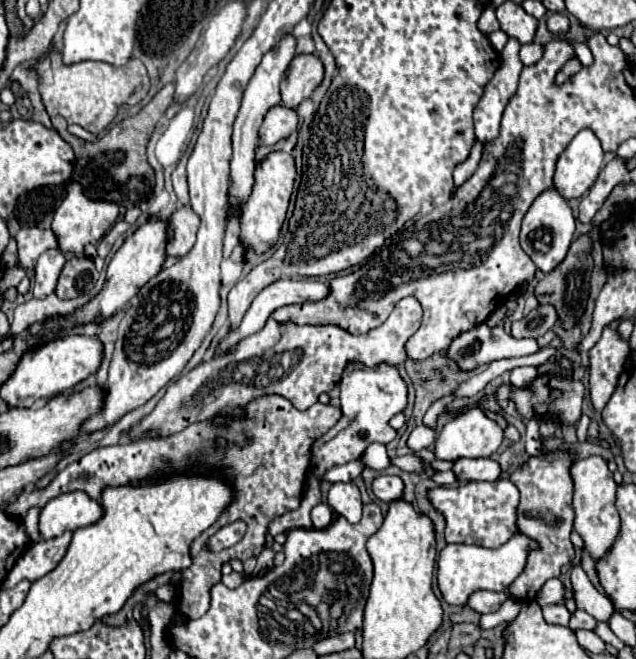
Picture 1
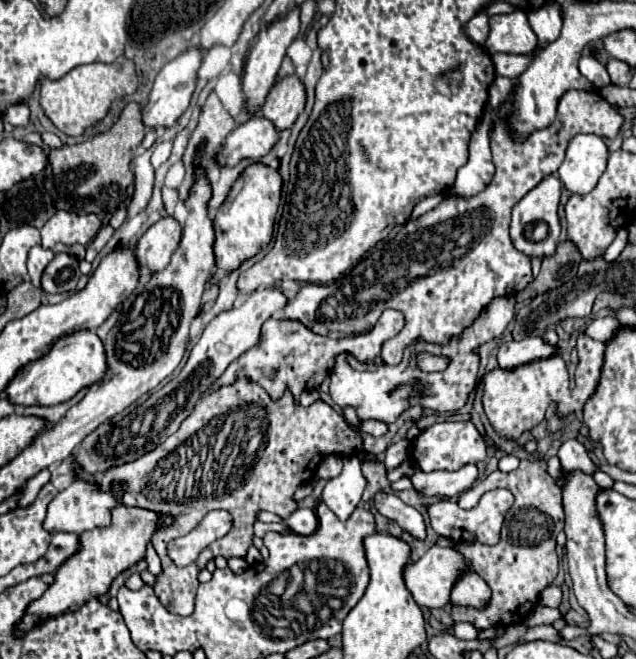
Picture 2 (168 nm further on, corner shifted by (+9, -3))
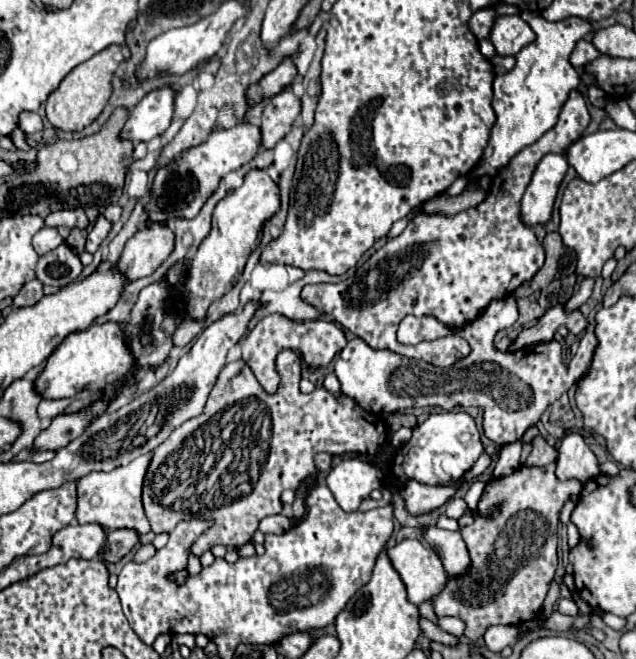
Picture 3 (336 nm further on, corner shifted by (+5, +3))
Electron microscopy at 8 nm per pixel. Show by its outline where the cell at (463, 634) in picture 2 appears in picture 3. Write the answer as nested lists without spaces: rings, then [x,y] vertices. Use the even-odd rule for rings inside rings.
[[[439,618],[439,626],[455,636],[463,636],[463,630],[465,630],[465,622],[457,618]]]

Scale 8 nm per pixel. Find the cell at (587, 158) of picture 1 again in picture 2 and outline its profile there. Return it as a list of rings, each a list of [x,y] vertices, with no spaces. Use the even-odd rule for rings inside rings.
[[[579,134],[567,148],[567,156],[559,168],[559,178],[567,190],[587,194],[595,188],[607,168],[609,148],[595,134]]]

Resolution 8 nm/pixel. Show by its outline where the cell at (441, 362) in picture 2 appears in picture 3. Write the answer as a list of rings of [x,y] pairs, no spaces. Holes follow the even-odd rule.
[[[573,90],[561,108],[557,124],[501,168],[503,178],[497,174],[481,204],[457,212],[455,216],[421,212],[397,238],[387,240],[387,244],[347,280],[337,284],[307,284],[301,290],[303,302],[363,338],[375,350],[391,350],[441,368],[453,366],[469,354],[469,344],[463,338],[453,334],[417,346],[403,346],[397,340],[401,320],[409,314],[433,316],[457,332],[465,322],[481,314],[491,300],[511,296],[523,282],[535,276],[543,266],[545,254],[533,228],[519,220],[519,202],[541,156],[549,152],[565,154],[585,132],[589,122],[587,102],[579,90]]]

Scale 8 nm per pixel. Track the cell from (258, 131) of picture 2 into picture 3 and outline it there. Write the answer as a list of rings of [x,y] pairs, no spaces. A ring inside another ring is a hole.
[[[241,122],[229,130],[213,132],[207,142],[185,150],[179,160],[157,170],[151,204],[145,206],[147,218],[157,222],[165,222],[169,218],[195,218],[205,200],[219,186],[219,180],[231,170],[237,170],[249,160],[253,160],[259,150],[261,150],[261,128],[255,124]]]

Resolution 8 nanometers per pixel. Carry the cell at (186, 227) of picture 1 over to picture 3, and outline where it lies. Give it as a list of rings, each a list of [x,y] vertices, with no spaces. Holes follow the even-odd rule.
[[[145,224],[127,244],[117,262],[117,268],[127,280],[137,280],[153,274],[173,252],[175,232],[167,224]]]

